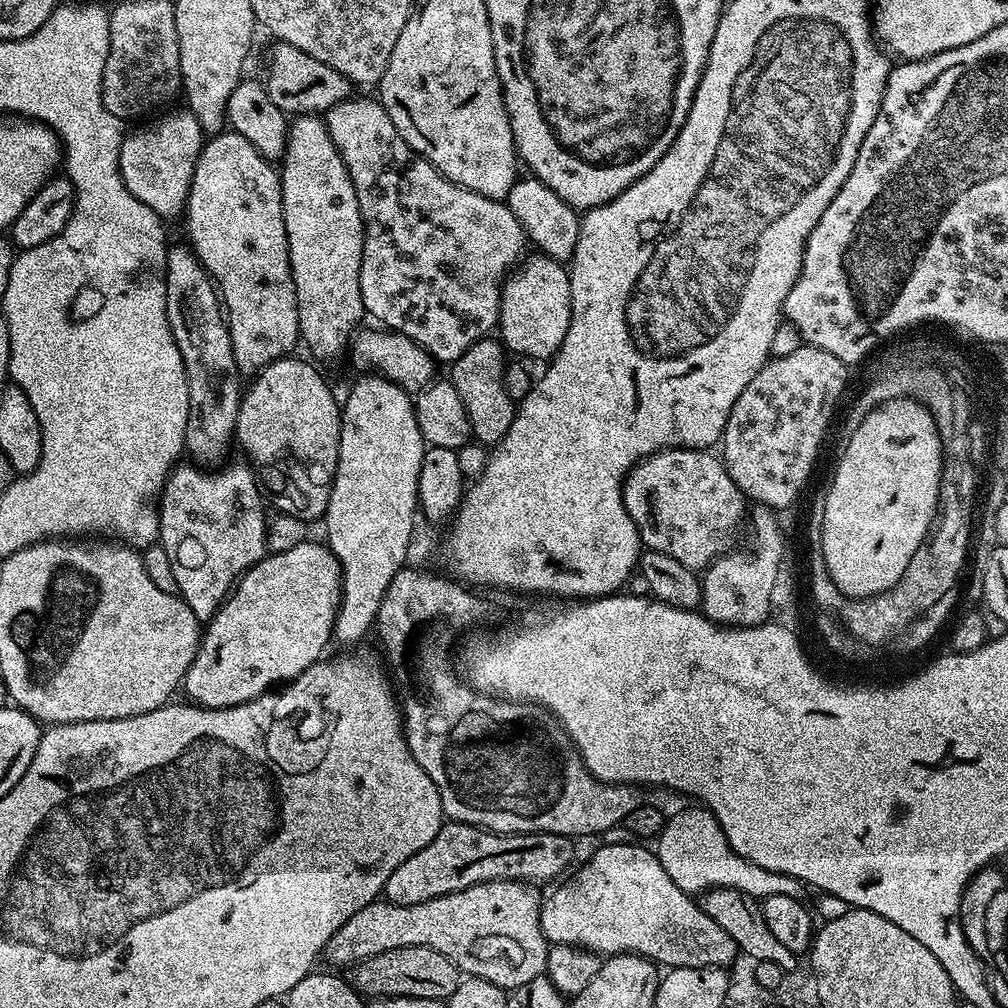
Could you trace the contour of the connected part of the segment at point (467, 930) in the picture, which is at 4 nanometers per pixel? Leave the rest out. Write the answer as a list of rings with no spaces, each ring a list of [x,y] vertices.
[[[487,880],[454,894],[442,894],[438,898],[418,902],[414,906],[387,902],[367,904],[365,908],[358,910],[358,914],[354,914],[354,918],[338,926],[338,934],[334,934],[330,942],[326,942],[322,956],[325,961],[328,959],[333,964],[333,969],[344,970],[340,968],[351,969],[360,961],[374,958],[386,950],[426,946],[430,950],[438,950],[438,954],[446,954],[446,958],[450,958],[450,962],[454,962],[454,966],[464,976],[486,978],[486,982],[494,982],[494,986],[515,990],[526,986],[526,982],[534,982],[534,978],[545,975],[548,970],[550,945],[542,934],[542,892],[536,888],[539,887],[535,883],[522,880]]]

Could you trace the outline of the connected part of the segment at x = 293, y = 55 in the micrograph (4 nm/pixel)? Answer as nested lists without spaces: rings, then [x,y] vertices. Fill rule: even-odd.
[[[279,42],[273,45],[268,52],[266,87],[270,94],[270,102],[274,102],[278,110],[282,110],[285,114],[323,114],[353,95],[352,81],[338,74],[334,66],[326,66],[326,62],[310,58],[310,54],[298,50],[298,46]]]

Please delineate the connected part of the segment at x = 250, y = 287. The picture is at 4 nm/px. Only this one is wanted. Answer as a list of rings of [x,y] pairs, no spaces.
[[[231,130],[215,133],[205,143],[204,149],[200,151],[200,157],[192,175],[192,185],[188,191],[188,202],[182,213],[183,220],[184,228],[188,231],[188,237],[186,237],[187,243],[200,259],[209,276],[218,285],[218,295],[222,301],[223,311],[226,313],[228,333],[232,339],[236,371],[241,374],[255,374],[261,372],[270,362],[285,359],[291,353],[288,351],[295,344],[298,344],[300,340],[300,323],[298,322],[298,310],[296,309],[296,291],[294,290],[294,282],[292,281],[292,267],[288,261],[286,222],[282,218],[282,190],[280,189],[279,171],[269,161],[264,159],[264,155],[261,152],[254,150],[252,143],[246,138],[242,138],[242,134]]]

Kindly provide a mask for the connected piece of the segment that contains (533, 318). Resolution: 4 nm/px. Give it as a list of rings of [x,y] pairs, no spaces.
[[[543,254],[535,255],[529,255],[505,279],[500,290],[498,336],[509,353],[517,352],[520,356],[547,362],[562,346],[562,338],[566,338],[566,330],[570,326],[572,299],[569,269],[561,261]]]

